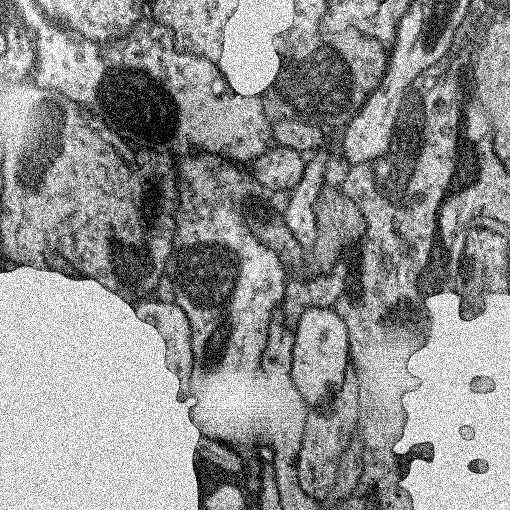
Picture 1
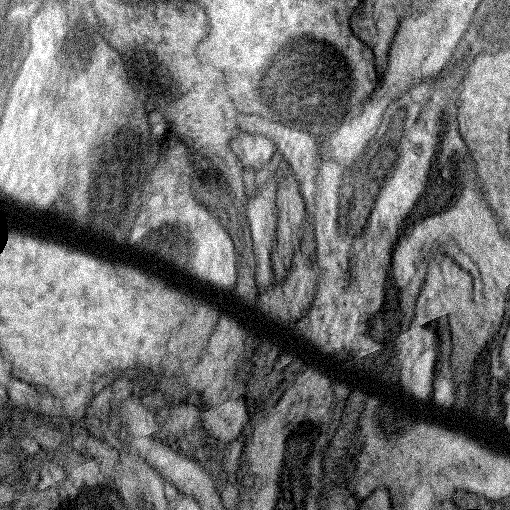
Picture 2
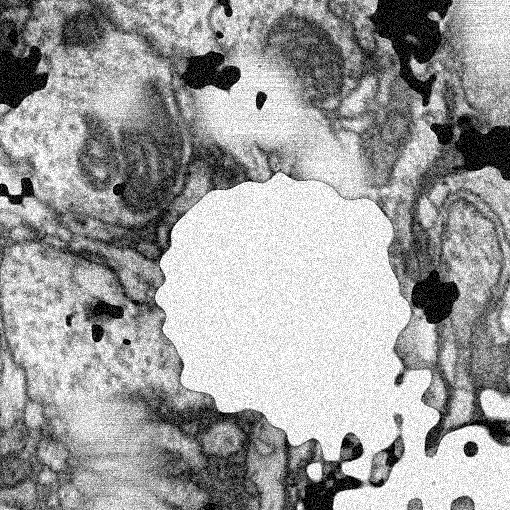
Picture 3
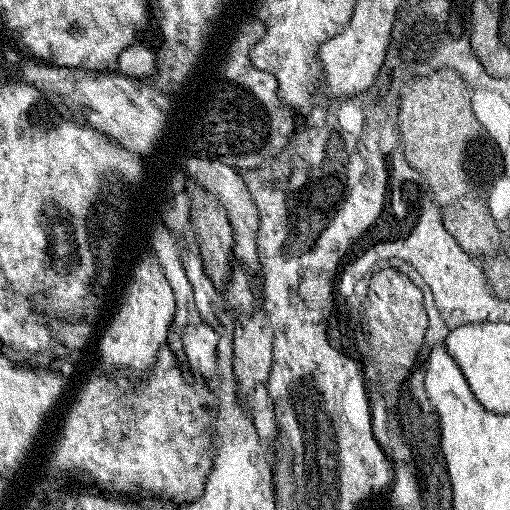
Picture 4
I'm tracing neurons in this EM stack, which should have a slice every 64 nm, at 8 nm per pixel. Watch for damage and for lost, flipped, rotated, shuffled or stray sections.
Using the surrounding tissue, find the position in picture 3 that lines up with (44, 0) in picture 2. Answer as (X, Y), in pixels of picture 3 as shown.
(36, 0)

